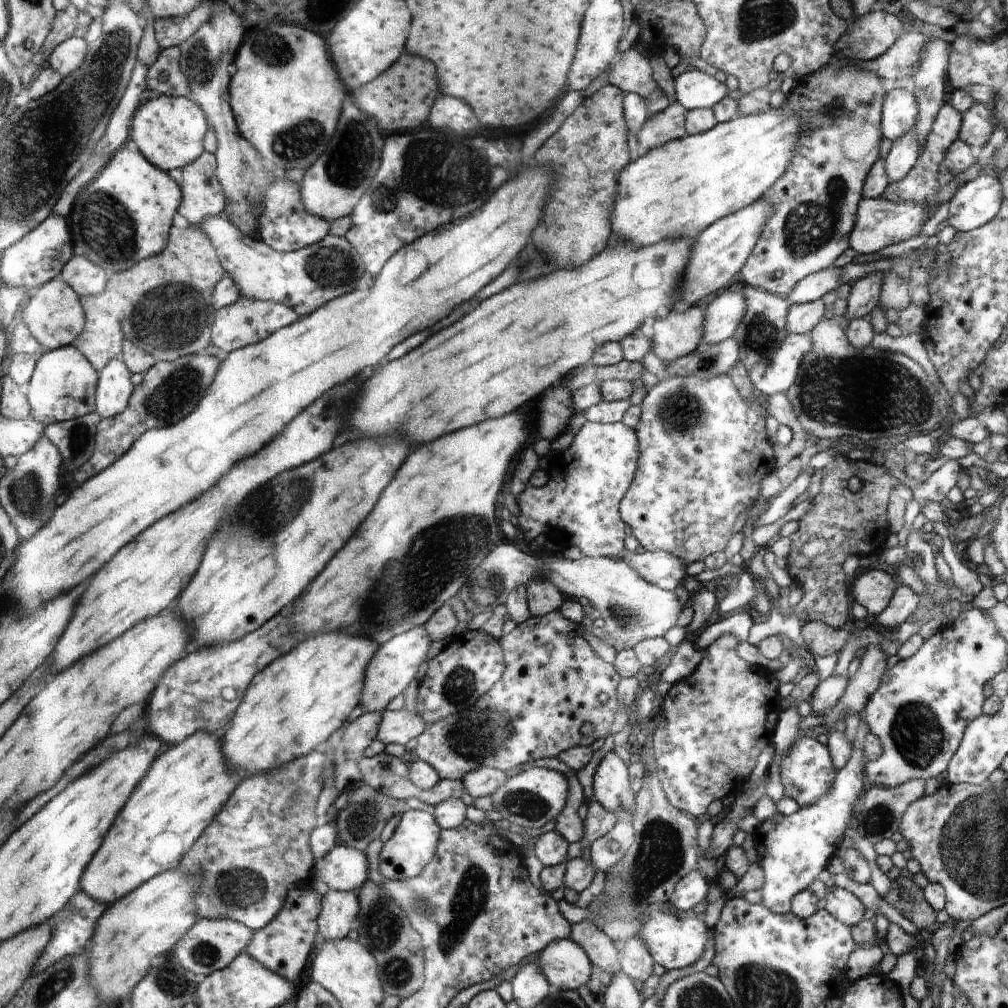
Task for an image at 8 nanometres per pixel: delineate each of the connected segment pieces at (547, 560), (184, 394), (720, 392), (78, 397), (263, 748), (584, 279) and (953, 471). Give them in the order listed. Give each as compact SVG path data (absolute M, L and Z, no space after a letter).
M499 544L492 550L491 554L480 563L480 566L472 572L464 588L460 589L460 598L464 602L464 606L473 616L480 612L489 612L506 602L506 598L515 590L518 584L530 584L532 580L550 580L554 586L567 598L579 601L580 598L590 600L592 606L596 606L596 610L600 612L602 620L604 620L604 638L605 644L614 648L615 652L624 649L632 649L636 647L642 640L663 637L674 624L676 618L680 614L680 602L676 598L674 591L662 590L655 584L650 584L644 580L643 576L638 576L634 572L634 568L630 568L624 560L616 560L616 558L604 558L604 556L586 556L582 555L578 560L572 560L561 557L533 557L526 552L516 549L514 544Z
M202 352L198 356L184 356L176 362L159 362L160 364L156 364L145 374L143 382L136 387L128 410L114 418L103 420L99 426L95 455L73 475L73 481L84 484L92 480L99 475L98 472L104 472L106 468L112 467L112 464L122 459L148 431L178 424L186 416L190 416L208 396L222 368L222 362L210 352Z
M726 374L710 380L698 376L659 380L646 393L640 408L640 422L634 428L639 437L639 468L620 501L619 513L642 550L672 553L690 566L725 550L726 542L734 534L730 532L734 518L759 498L758 480L762 480L772 470L770 464L774 464L772 446L764 436L769 414L760 395L755 393L753 398L744 398Z
M76 346L45 352L26 392L33 408L32 416L49 427L96 413L99 382L100 373L95 365Z
M332 632L314 636L310 640L306 638L304 642L292 647L290 652L268 664L255 676L256 684L247 688L244 704L240 703L240 712L236 712L236 724L226 736L228 756L232 756L232 760L236 760L240 768L248 768L248 774L254 774L258 770L272 770L296 756L308 754L314 746L328 740L328 736L338 730L348 714L358 706L360 694L363 694L364 672L367 672L368 664L378 648L378 644L368 638Z
M674 238L646 248L620 242L580 268L558 268L544 278L520 282L494 294L458 322L429 336L406 356L386 364L384 370L380 368L370 378L368 396L360 400L360 408L356 408L356 416L352 416L352 424L348 426L358 434L398 434L412 444L426 444L446 432L522 408L532 398L558 386L576 368L590 362L596 348L604 342L619 343L646 320L675 307L672 294L680 286L683 271L691 260L694 240Z
M954 459L941 465L920 487L913 491L913 498L922 507L927 503L941 503L950 490L957 486L962 468Z

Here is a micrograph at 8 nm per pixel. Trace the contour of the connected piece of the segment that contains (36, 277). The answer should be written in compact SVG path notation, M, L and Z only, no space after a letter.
M50 216L36 232L28 234L18 246L8 248L4 258L4 278L10 284L18 284L28 290L40 290L46 282L56 279L62 274L64 266L74 258L74 240L70 232L70 224L64 216Z

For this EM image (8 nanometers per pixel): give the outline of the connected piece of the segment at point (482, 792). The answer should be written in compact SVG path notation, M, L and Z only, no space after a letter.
M476 768L468 772L462 778L465 792L470 794L472 798L480 798L480 796L492 796L496 790L506 782L506 773L494 768Z

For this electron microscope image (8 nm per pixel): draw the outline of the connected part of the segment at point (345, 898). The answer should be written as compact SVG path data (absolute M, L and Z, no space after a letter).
M326 890L323 912L319 918L320 936L324 940L340 940L350 936L352 920L358 914L358 900L354 891Z

